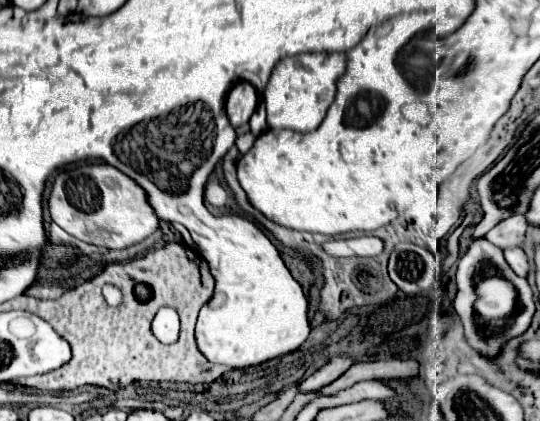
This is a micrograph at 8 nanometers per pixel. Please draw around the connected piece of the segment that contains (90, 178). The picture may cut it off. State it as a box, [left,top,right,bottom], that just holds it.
[48,163,160,249]

